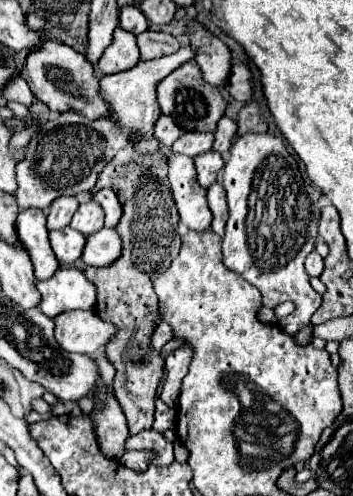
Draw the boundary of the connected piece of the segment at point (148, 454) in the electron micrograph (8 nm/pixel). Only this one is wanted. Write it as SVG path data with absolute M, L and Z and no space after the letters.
M128 451L128 453L124 453L120 463L134 471L144 471L148 467L150 459L152 459L152 451Z

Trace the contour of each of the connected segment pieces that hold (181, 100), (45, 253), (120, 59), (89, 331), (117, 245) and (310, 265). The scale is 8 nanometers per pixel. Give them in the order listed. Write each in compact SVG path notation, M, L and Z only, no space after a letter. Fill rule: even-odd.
M194 61L178 67L174 73L170 73L166 79L158 83L158 103L160 103L162 113L172 117L180 129L202 131L202 133L206 131L214 133L216 123L224 115L224 109L226 109L226 101L222 93L218 91L218 87L212 87L204 79L200 83L200 69Z
M26 209L20 211L18 221L18 239L22 247L28 251L36 279L48 279L54 275L54 271L60 267L50 241L48 241L48 229L46 229L46 215L40 209Z
M118 27L114 31L114 39L110 47L106 47L102 57L98 59L98 69L104 75L110 75L110 73L126 71L134 67L138 61L140 61L140 51L136 45L136 35Z
M66 311L56 319L54 337L62 349L70 353L94 355L116 333L116 327L108 321L102 321L94 311Z
M104 227L88 237L82 261L92 267L108 267L120 257L120 253L122 253L122 239L118 231Z
M312 251L312 253L306 257L306 273L308 273L310 277L320 277L322 271L324 271L324 259L322 259L316 251Z

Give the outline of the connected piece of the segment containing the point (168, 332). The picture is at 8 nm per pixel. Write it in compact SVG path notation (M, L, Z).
M162 321L162 323L158 323L156 325L156 329L154 329L154 333L152 333L152 347L156 349L156 351L160 351L168 341L172 341L174 339L174 333L172 333L172 327L166 323L166 321Z

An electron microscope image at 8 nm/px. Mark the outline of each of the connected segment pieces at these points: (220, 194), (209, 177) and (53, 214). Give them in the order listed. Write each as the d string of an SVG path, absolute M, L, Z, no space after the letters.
M214 183L208 189L208 205L210 205L210 211L214 215L210 231L216 233L218 237L222 237L224 235L224 225L226 225L226 219L228 219L228 203L226 203L224 187L220 183Z
M206 151L198 157L194 157L194 163L196 163L196 173L198 173L198 183L204 189L208 189L214 181L218 181L218 173L224 165L224 159L216 151Z
M58 197L50 207L48 207L48 229L64 229L70 225L72 215L76 213L80 205L78 197Z

